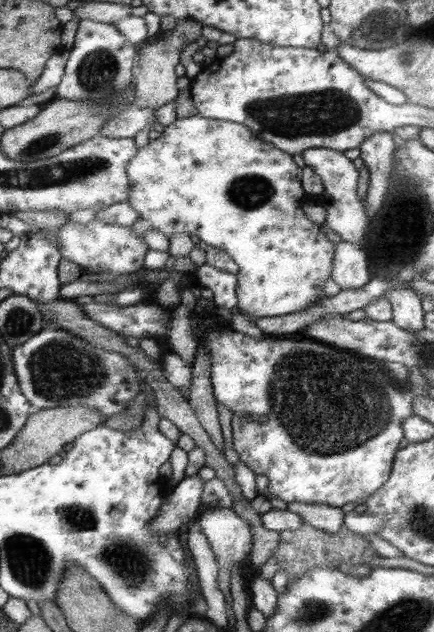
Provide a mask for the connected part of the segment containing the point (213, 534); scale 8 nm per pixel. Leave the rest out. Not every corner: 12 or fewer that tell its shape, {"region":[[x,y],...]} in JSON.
{"region":[[202,508],[197,523],[230,598],[230,565],[251,553],[251,527],[231,508]]}

